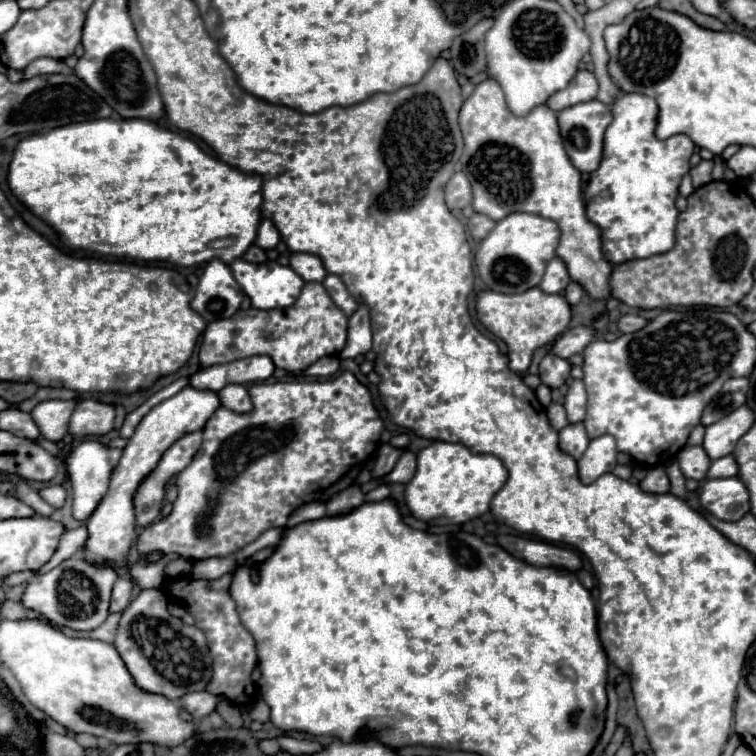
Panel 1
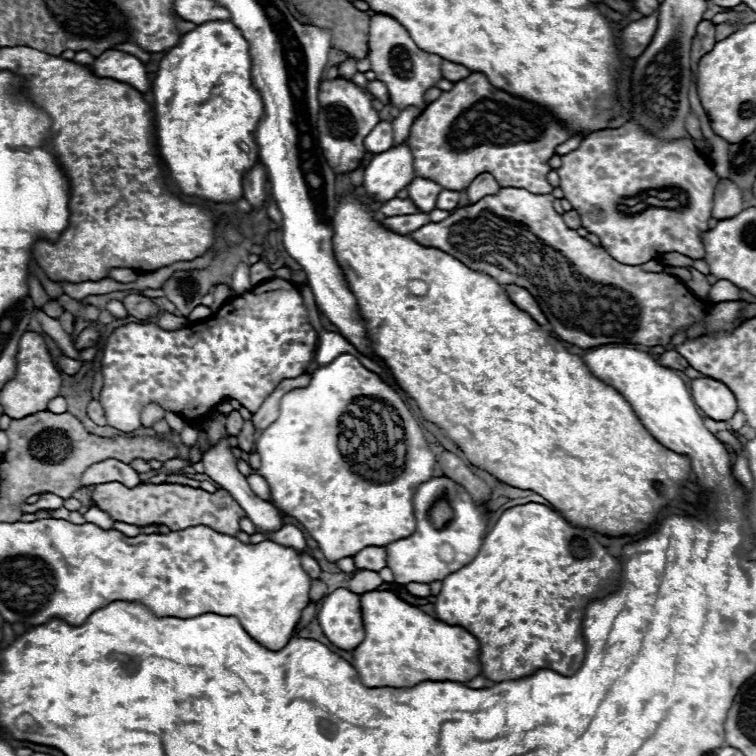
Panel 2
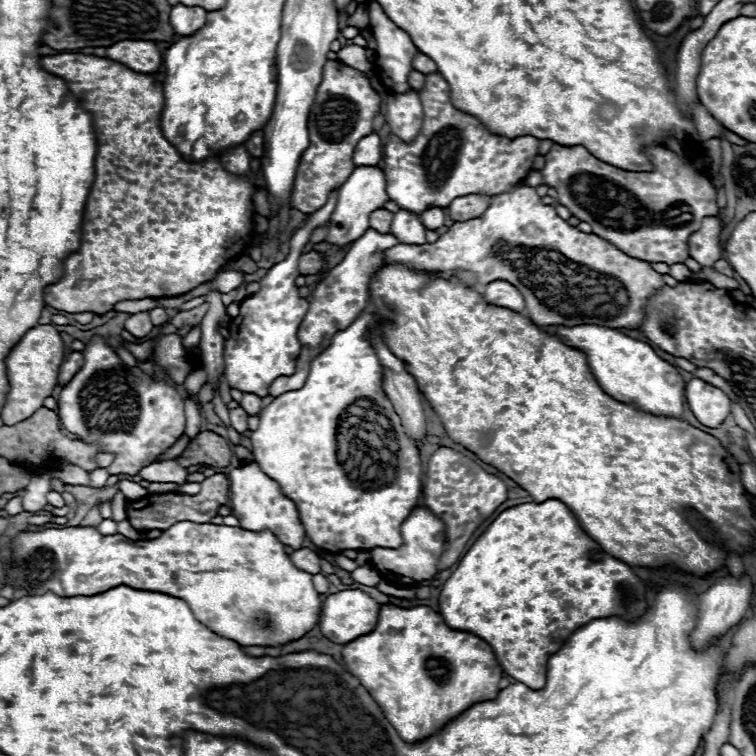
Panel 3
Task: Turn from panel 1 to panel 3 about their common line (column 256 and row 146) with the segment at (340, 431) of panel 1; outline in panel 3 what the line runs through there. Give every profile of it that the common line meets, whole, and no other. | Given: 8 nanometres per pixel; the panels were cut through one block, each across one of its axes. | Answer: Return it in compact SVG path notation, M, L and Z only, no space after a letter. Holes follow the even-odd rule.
M426 74L424 88L418 92L424 108L424 118L418 136L412 142L400 140L396 134L390 134L384 144L382 168L386 174L386 192L392 202L396 202L402 210L412 214L422 214L430 206L450 206L450 202L462 194L500 194L512 186L522 184L522 180L530 174L530 166L538 156L540 140L534 136L518 136L514 140L504 136L490 134L474 116L456 110L450 104L450 88L448 82L440 74Z

